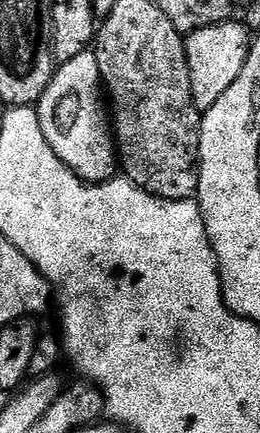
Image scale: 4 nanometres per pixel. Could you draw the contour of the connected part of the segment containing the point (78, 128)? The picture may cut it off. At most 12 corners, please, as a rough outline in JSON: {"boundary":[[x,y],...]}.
{"boundary":[[96,52],[60,62],[36,110],[75,176],[119,158]]}

